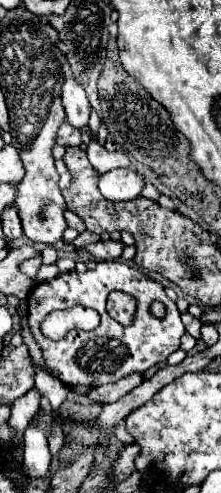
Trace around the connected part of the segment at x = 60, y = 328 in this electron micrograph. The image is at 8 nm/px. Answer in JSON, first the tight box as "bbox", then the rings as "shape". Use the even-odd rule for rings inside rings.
{"bbox":[40,305,100,339],"shape":[[[76,305],[76,307],[52,311],[50,315],[46,315],[46,319],[40,323],[40,333],[46,335],[48,339],[62,339],[62,335],[66,335],[66,331],[70,329],[88,331],[88,329],[96,329],[98,323],[100,323],[98,311]]]}

